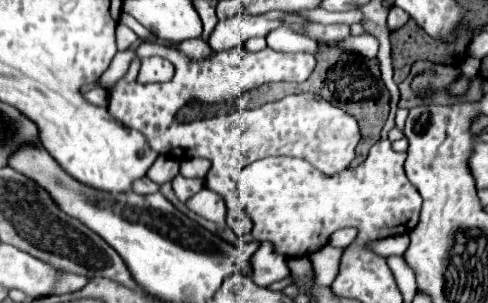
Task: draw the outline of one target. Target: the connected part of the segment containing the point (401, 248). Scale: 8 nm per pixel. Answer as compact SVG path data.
M402 234L402 236L390 236L386 240L378 240L378 242L372 242L372 250L384 258L388 256L404 256L404 252L408 250L408 244L410 244L410 238L408 234Z

